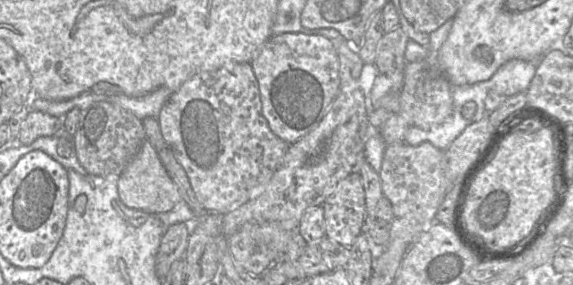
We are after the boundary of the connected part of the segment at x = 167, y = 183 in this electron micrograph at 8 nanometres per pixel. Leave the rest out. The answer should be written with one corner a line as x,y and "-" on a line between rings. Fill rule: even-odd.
148,140
143,143
120,174
118,178
118,195
121,202
128,208
157,215
171,211
182,200
176,185
166,172
158,152

